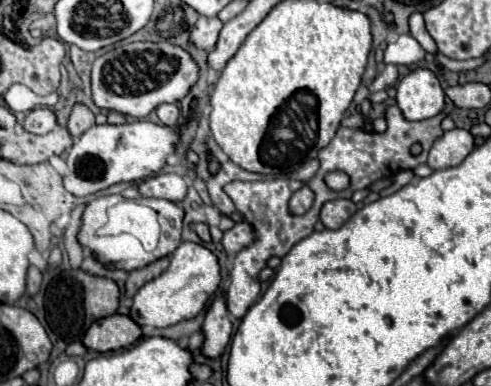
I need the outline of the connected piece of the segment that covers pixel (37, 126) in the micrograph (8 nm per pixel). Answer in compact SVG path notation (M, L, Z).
M41 107L41 109L33 109L27 113L23 127L29 129L29 133L43 135L43 133L49 133L57 127L57 119L55 119L55 113L51 109Z

